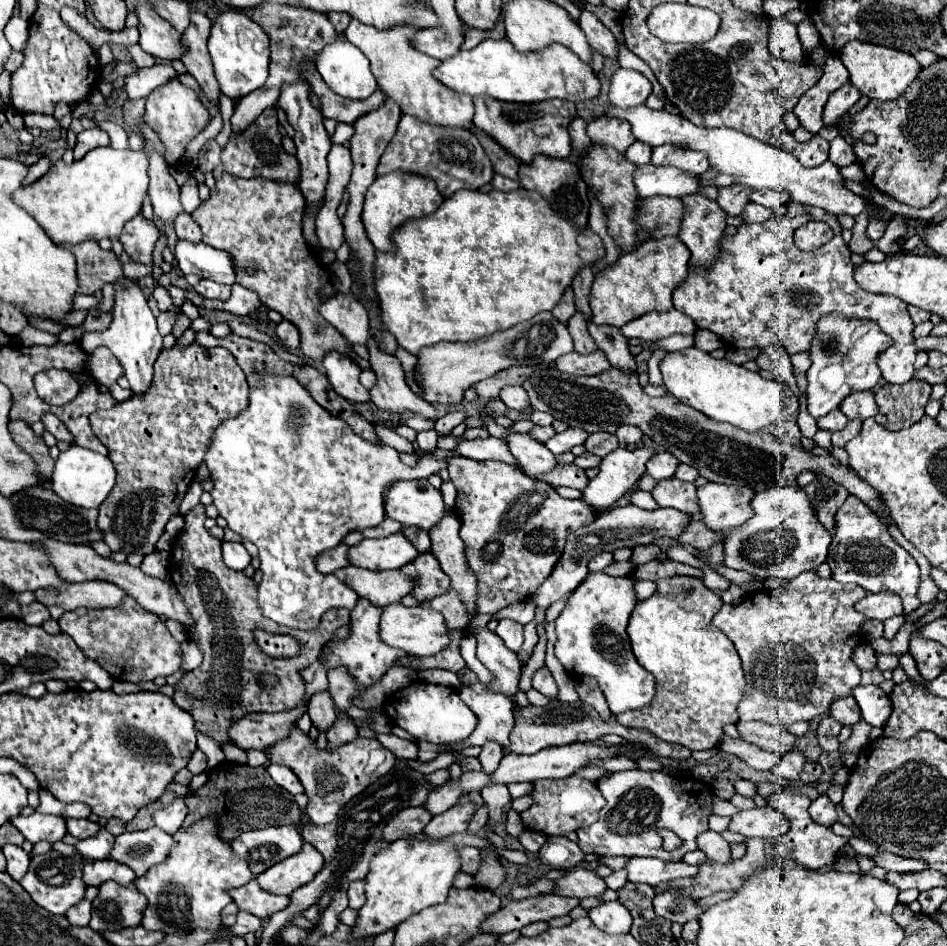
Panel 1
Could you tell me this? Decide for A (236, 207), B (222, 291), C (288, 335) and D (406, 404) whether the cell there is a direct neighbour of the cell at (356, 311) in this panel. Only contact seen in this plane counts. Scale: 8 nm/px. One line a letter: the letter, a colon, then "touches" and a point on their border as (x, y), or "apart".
A: touches (332, 325)
B: apart
C: apart
D: touches (369, 336)

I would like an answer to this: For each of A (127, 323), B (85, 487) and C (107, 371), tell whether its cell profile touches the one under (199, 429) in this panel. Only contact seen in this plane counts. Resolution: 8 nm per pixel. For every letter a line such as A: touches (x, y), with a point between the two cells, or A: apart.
A: touches (152, 373)
B: touches (115, 480)
C: touches (125, 399)

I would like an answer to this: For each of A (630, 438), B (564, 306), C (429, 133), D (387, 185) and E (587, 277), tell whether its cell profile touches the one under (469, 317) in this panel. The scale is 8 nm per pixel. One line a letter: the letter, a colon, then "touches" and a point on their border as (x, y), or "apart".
A: apart
B: touches (561, 296)
C: touches (462, 189)
D: touches (401, 224)
E: touches (578, 271)

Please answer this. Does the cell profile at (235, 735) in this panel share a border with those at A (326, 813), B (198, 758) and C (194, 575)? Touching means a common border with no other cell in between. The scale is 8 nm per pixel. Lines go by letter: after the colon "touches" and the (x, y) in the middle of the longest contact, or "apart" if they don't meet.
A: touches (280, 739)
B: apart
C: touches (259, 711)

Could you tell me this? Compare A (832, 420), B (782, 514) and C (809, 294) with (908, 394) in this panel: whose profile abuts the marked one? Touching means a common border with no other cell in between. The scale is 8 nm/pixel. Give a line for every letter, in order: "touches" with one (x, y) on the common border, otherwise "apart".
A: apart
B: apart
C: touches (899, 383)

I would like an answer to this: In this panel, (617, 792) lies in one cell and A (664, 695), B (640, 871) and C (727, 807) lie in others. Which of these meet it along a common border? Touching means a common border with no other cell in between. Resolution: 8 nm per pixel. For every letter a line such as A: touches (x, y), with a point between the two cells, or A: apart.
A: apart
B: touches (656, 857)
C: touches (712, 803)

